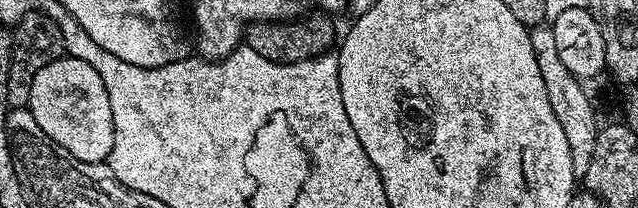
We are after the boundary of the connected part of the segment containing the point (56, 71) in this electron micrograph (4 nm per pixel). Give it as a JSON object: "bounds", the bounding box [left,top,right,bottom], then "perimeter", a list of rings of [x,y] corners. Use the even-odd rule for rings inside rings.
{"bounds":[28,56,115,164],"perimeter":[[[73,56],[51,62],[35,74],[28,110],[39,122],[39,130],[47,134],[58,148],[79,162],[99,164],[108,161],[115,146],[115,122],[111,114],[111,98],[103,78],[87,62]]]}

